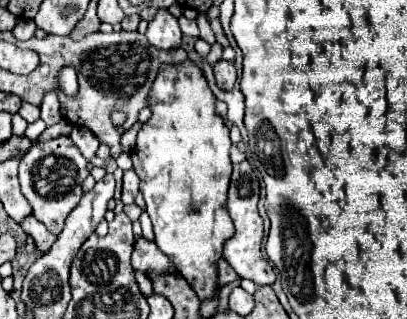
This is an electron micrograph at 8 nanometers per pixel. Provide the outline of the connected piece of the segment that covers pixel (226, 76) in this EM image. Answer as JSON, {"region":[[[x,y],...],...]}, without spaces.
{"region":[[[220,60],[214,64],[214,76],[216,76],[216,82],[220,88],[224,90],[230,90],[236,82],[236,68],[234,68],[234,62],[230,60]]]}

